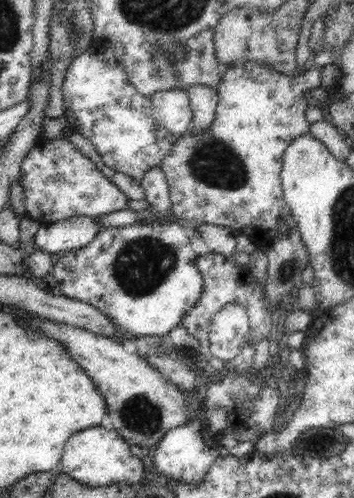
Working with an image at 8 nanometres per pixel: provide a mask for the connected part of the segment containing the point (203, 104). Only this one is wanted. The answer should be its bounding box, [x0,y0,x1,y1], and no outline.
[185,85,219,133]

